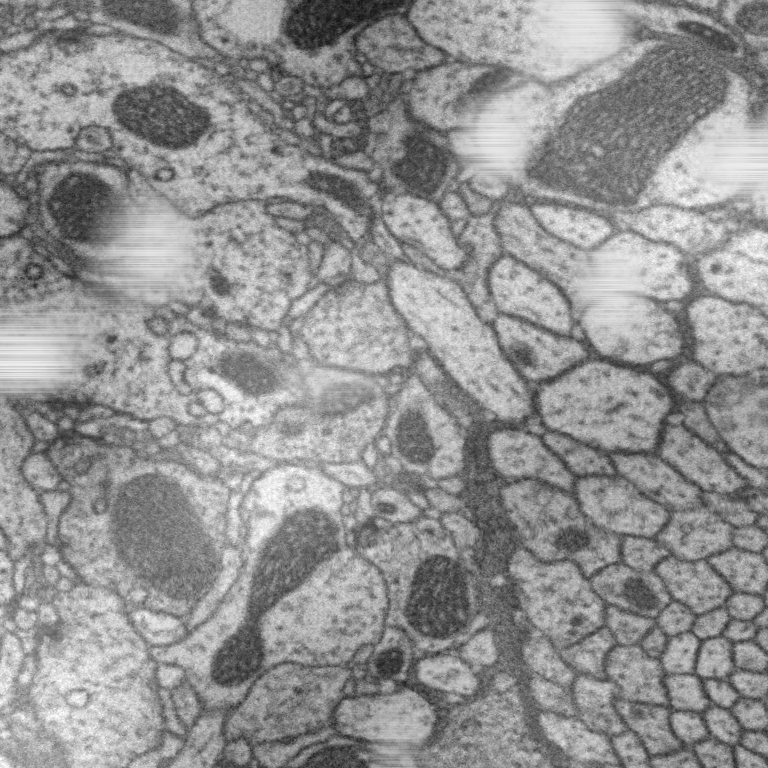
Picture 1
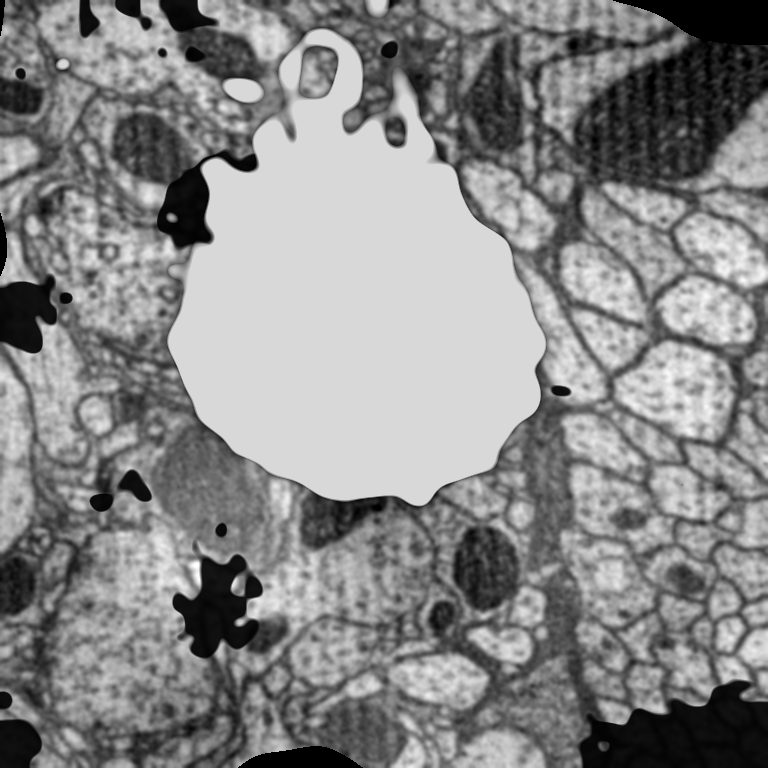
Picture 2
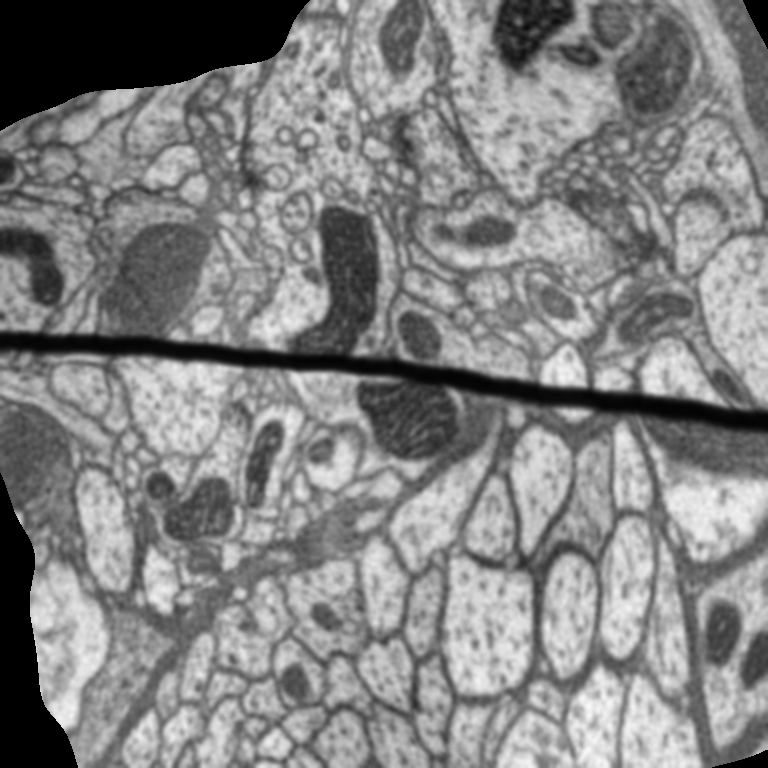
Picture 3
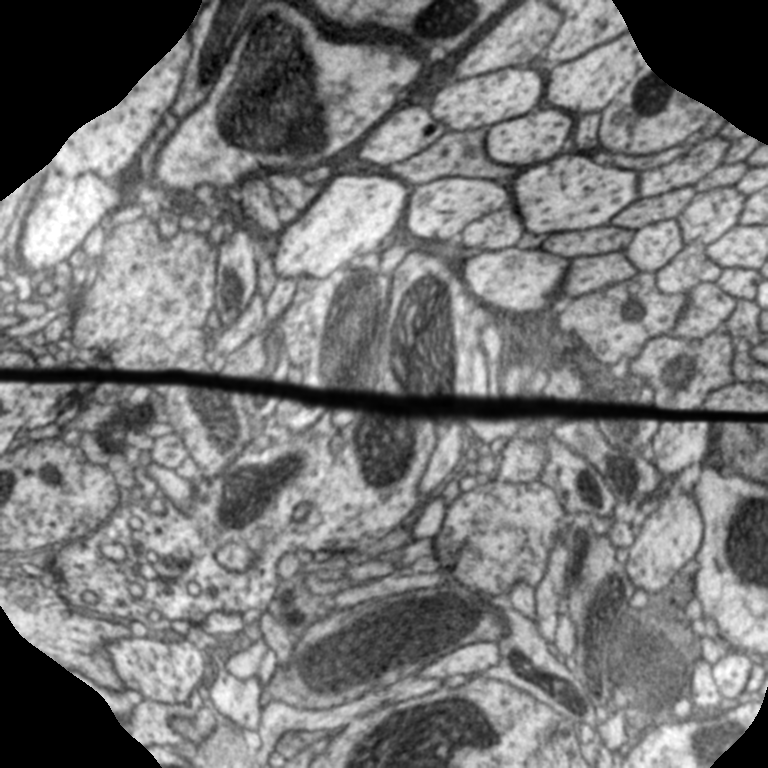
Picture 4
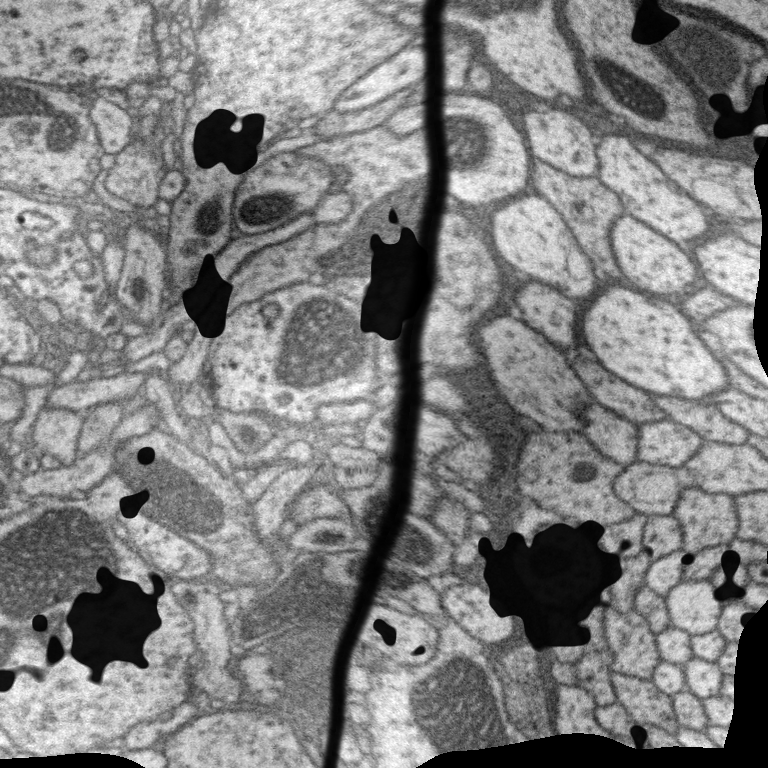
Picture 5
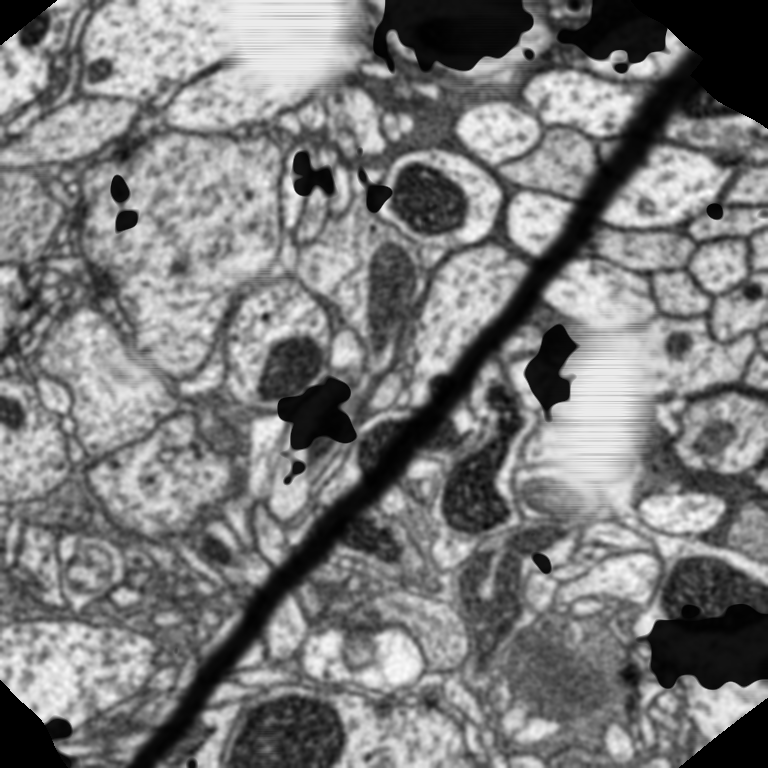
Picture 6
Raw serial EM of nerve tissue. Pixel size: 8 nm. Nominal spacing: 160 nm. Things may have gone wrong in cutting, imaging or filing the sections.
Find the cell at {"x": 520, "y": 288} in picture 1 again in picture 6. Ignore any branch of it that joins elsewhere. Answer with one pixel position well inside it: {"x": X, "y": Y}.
{"x": 544, "y": 225}

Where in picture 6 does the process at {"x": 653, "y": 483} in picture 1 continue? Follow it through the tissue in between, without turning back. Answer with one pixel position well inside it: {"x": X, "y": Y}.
{"x": 734, "y": 221}

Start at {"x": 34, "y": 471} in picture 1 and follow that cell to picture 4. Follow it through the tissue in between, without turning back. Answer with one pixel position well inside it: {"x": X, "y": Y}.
{"x": 241, "y": 702}

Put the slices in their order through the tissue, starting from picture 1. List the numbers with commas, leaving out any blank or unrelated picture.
1, 2, 3, 4, 5, 6

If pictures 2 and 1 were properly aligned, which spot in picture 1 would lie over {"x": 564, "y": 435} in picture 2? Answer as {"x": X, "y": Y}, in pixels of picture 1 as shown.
{"x": 513, "y": 462}

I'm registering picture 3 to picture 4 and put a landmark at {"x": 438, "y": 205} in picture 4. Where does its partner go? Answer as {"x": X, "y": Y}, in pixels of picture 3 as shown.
{"x": 545, "y": 484}

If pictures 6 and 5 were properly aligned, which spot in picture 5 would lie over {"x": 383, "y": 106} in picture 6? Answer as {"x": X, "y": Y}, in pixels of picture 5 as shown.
{"x": 496, "y": 51}

